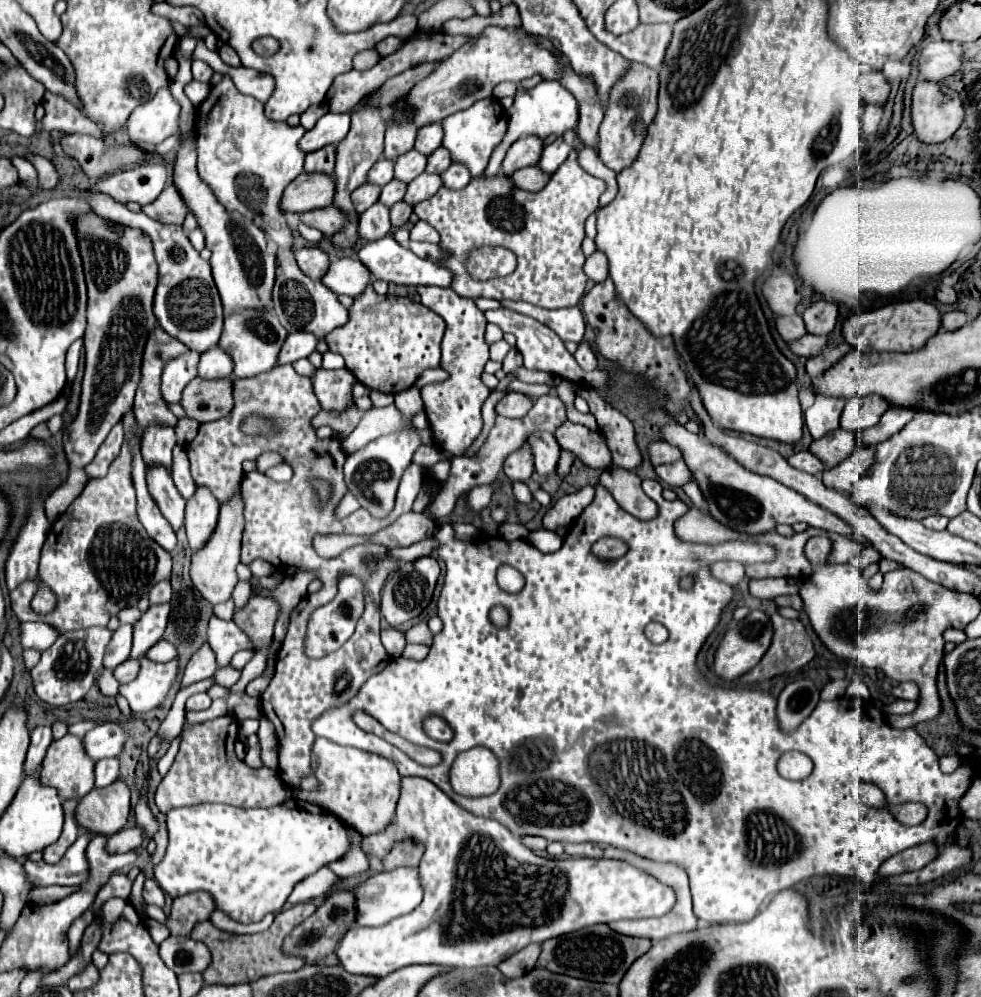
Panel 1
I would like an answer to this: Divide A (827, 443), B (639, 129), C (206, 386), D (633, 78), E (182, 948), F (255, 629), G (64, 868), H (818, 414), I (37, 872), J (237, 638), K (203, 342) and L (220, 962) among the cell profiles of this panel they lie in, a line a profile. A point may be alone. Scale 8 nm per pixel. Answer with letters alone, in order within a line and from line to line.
A
B D
C
E
F
G I
H
J
K
L

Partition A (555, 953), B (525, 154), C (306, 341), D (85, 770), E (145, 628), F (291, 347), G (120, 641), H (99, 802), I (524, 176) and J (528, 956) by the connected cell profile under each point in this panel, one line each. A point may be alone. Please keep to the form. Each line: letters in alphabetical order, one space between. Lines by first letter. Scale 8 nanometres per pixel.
A
B
C F
D
E
G
H
I
J

